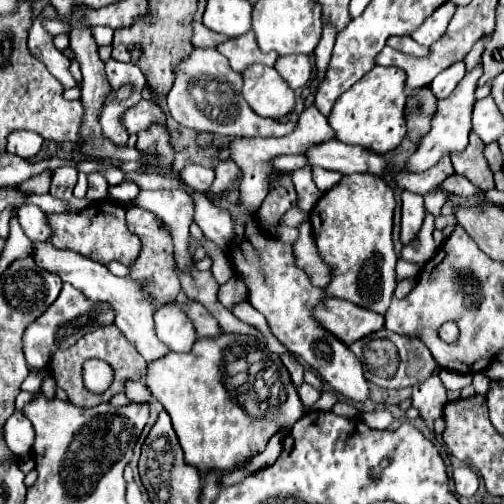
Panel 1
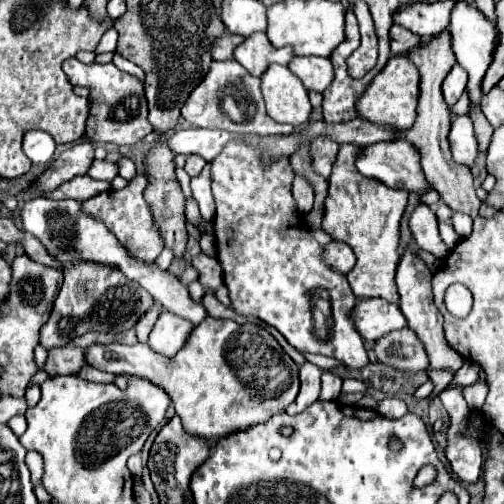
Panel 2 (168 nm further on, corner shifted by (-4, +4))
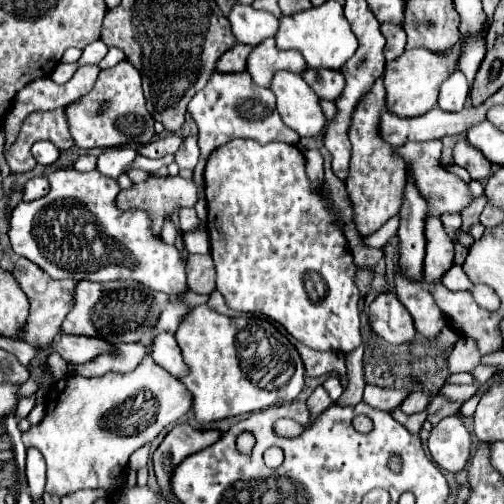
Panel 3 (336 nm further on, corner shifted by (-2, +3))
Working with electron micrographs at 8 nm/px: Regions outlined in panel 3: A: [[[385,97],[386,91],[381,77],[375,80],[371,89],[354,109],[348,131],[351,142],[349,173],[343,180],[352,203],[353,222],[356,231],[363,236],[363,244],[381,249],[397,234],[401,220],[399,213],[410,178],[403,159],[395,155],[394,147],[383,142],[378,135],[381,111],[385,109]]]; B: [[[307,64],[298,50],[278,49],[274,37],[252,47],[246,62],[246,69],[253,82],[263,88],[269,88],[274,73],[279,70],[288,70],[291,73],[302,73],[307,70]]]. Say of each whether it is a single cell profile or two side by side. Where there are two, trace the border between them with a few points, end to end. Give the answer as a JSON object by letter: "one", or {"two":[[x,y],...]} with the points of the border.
{"A":{"two":[[398,213],[392,215],[375,231],[363,237]]},"B":"one"}

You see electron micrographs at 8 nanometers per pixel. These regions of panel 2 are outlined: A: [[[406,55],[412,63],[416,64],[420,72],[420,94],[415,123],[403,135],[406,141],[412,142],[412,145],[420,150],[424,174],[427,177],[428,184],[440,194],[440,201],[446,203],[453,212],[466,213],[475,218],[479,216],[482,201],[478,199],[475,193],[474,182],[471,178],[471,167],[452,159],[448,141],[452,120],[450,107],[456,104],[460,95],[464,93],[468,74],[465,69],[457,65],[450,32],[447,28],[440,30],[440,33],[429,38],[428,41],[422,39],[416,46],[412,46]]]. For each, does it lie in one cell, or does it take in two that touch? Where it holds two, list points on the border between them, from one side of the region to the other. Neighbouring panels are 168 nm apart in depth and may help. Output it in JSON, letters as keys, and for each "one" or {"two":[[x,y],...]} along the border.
{"A":{"two":[[456,63],[440,85],[442,96],[449,107]]}}

